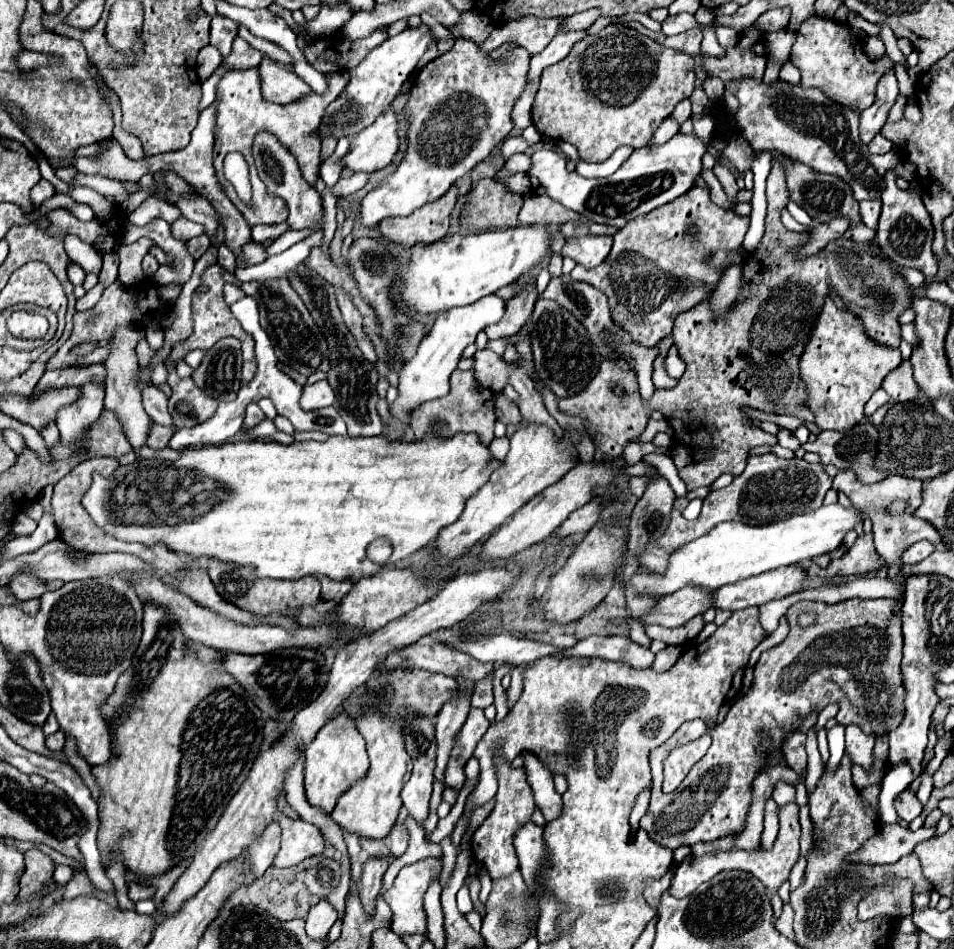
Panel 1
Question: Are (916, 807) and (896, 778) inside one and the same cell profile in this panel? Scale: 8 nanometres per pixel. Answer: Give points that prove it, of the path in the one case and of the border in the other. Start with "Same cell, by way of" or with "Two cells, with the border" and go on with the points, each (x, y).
Two cells, with the border (900, 820), (900, 817), (897, 815), (896, 810), (894, 810), (894, 800), (895, 797), (899, 795), (899, 793), (902, 793), (905, 789), (910, 788)

